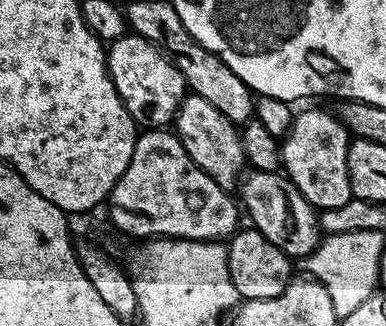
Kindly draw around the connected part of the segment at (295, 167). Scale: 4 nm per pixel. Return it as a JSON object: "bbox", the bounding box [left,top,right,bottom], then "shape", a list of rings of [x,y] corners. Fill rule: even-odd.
{"bbox":[281,111,354,209],"shape":[[[305,111],[294,118],[292,127],[281,143],[281,167],[284,174],[295,185],[295,189],[303,193],[303,197],[313,208],[336,209],[339,205],[347,205],[347,201],[354,198],[347,169],[350,142],[351,136],[336,114],[328,115],[325,111]]]}

